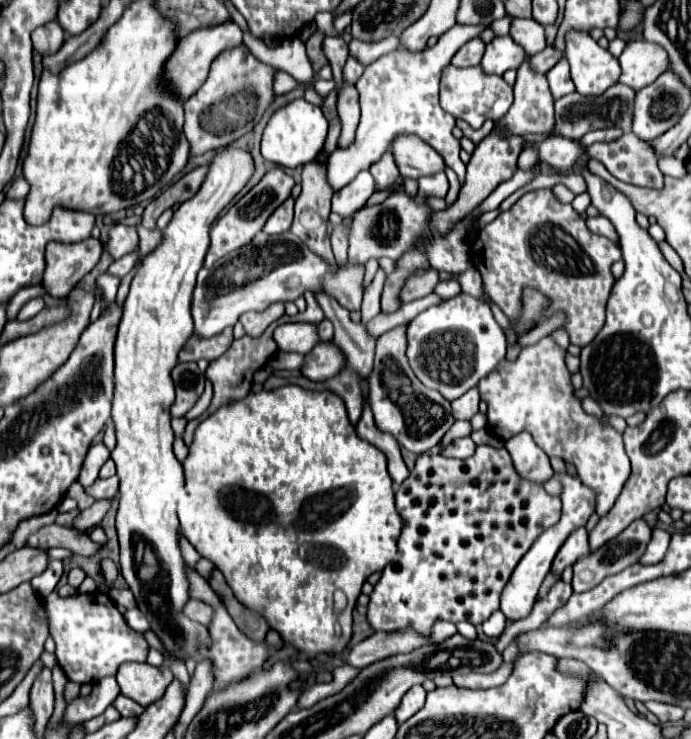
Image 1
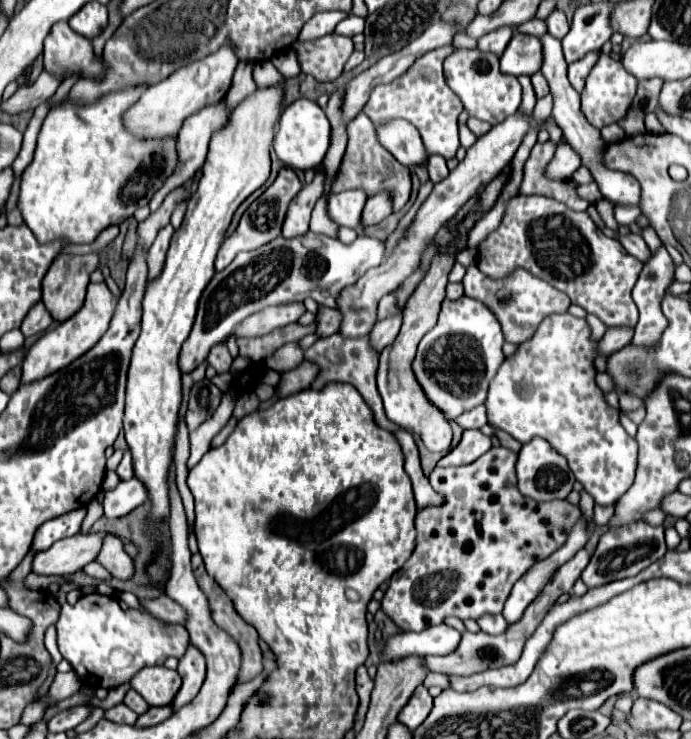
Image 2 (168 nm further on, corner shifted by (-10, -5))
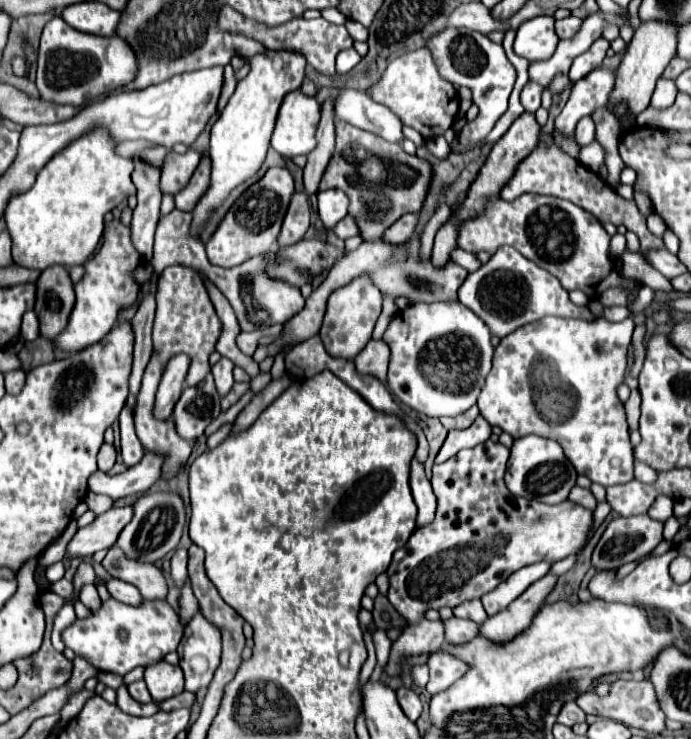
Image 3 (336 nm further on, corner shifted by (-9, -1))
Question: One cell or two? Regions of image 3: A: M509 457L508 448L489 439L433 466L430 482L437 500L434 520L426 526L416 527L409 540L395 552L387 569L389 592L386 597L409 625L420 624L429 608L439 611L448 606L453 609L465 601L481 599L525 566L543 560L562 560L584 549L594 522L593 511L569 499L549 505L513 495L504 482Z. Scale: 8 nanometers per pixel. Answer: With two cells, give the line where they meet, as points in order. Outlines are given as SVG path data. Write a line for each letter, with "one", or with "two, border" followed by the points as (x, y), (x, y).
A: one

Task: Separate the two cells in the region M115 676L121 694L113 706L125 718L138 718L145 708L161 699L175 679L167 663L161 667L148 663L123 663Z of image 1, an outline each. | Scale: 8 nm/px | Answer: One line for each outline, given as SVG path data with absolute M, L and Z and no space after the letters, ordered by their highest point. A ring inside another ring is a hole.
M127 662L115 674L121 695L147 708L161 699L175 677L167 663L154 667L148 663Z
M121 694L114 700L113 706L120 713L120 716L125 718L138 718L145 709L136 701Z

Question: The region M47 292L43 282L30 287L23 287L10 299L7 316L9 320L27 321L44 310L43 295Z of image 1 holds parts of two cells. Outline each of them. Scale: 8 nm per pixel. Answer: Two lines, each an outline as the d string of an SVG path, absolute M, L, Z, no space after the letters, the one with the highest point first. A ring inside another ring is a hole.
M43 282L37 283L37 285L30 285L30 287L23 287L23 289L18 290L17 293L12 296L12 299L10 299L7 310L8 319L15 320L21 307L23 307L27 301L35 297L42 297L46 294L47 292Z
M35 297L26 302L26 304L21 307L15 320L17 321L27 321L27 319L32 319L35 315L39 315L40 311L44 310L45 302L43 297Z

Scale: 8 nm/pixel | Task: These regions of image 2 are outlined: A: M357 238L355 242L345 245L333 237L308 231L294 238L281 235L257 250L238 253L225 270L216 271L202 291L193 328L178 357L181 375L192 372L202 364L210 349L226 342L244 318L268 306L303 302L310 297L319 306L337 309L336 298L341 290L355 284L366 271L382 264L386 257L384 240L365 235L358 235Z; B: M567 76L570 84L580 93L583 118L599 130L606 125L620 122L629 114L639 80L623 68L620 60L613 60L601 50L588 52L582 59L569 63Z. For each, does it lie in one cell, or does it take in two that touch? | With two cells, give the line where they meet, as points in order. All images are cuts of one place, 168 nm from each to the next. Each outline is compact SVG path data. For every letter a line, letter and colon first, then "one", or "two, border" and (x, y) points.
A: one
B: two, border (601, 53), (596, 63), (589, 70), (581, 93)

